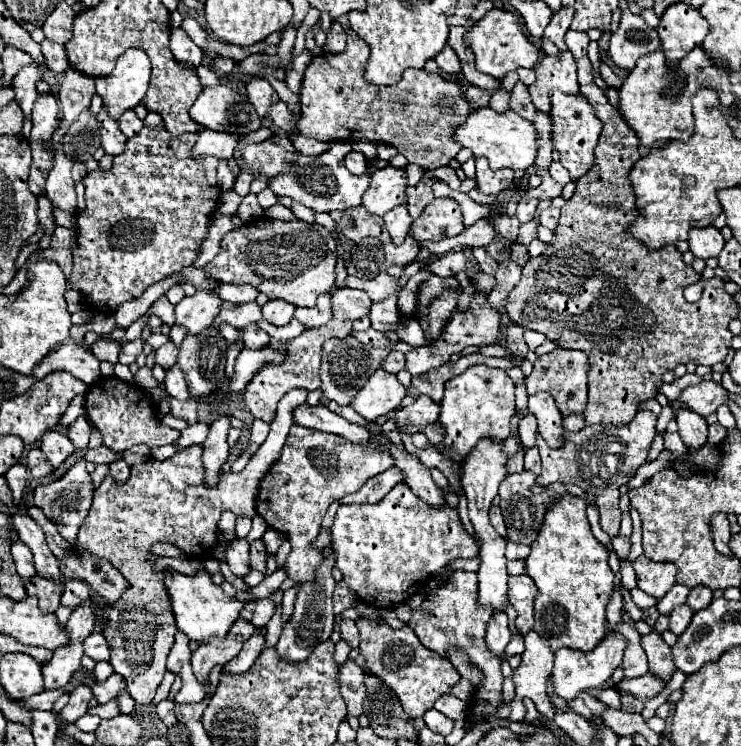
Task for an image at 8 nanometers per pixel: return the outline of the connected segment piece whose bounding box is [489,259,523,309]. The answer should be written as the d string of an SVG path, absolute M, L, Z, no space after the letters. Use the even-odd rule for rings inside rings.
M505 259L499 263L499 269L495 273L495 287L489 293L491 303L495 307L503 309L503 305L507 303L509 291L521 281L521 271L523 271L523 265L519 265L515 259Z

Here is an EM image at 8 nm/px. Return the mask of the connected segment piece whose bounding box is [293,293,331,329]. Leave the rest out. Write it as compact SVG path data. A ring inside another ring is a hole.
M325 293L319 297L319 303L311 309L305 309L305 307L297 307L295 309L295 319L299 323L303 323L307 329L313 329L313 327L321 327L325 325L329 319L331 319L331 293Z

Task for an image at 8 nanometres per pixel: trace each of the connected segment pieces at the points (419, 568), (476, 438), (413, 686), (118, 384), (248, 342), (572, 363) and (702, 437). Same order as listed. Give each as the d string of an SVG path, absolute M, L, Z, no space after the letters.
M407 483L395 485L375 505L339 505L331 533L335 565L343 573L343 581L361 601L377 609L391 609L399 603L407 603L435 573L443 571L453 559L473 559L479 555L477 541L465 531L459 509L449 505L435 509L417 497Z
M473 365L445 383L445 397L439 407L439 423L445 431L441 455L461 463L481 439L499 441L509 437L509 421L515 415L515 383L501 369Z
M357 619L355 623L361 633L359 653L365 657L365 665L363 665L365 671L375 675L379 681L387 683L387 687L395 691L395 695L403 705L403 711L411 719L423 717L425 711L431 709L433 703L441 695L449 693L449 689L459 681L461 675L451 665L451 661L427 649L411 627L393 629L387 623L377 623L367 619Z
M99 377L87 391L85 409L91 423L103 433L103 445L123 453L133 445L145 443L149 449L159 445L173 445L179 439L179 431L165 427L159 417L155 403L149 399L147 391L135 387L135 383L125 383L117 377Z
M253 325L247 327L247 329L243 329L243 333L245 333L245 347L247 349L263 349L271 341L271 337L265 331L255 329Z
M557 347L551 353L537 357L537 361L533 363L533 373L525 379L527 393L531 395L531 393L537 393L537 391L547 391L555 399L561 415L583 413L585 405L587 405L589 369L591 369L591 365L587 363L587 355L583 351Z
M687 405L679 409L675 415L675 421L679 423L679 435L683 437L685 445L691 449L699 449L707 443L707 423L705 417L691 411Z

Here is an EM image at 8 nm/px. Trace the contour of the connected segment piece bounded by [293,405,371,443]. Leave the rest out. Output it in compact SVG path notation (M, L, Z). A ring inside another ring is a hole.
M299 405L293 411L293 421L297 425L309 427L309 429L341 435L341 437L345 437L345 439L349 439L353 443L367 443L371 439L367 429L345 421L337 413L331 413L325 405L313 405L313 407L311 405Z

